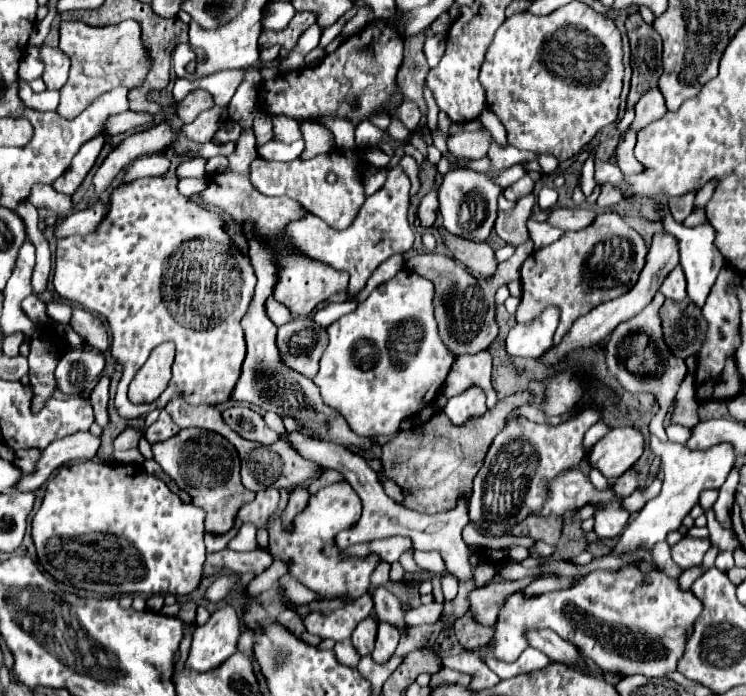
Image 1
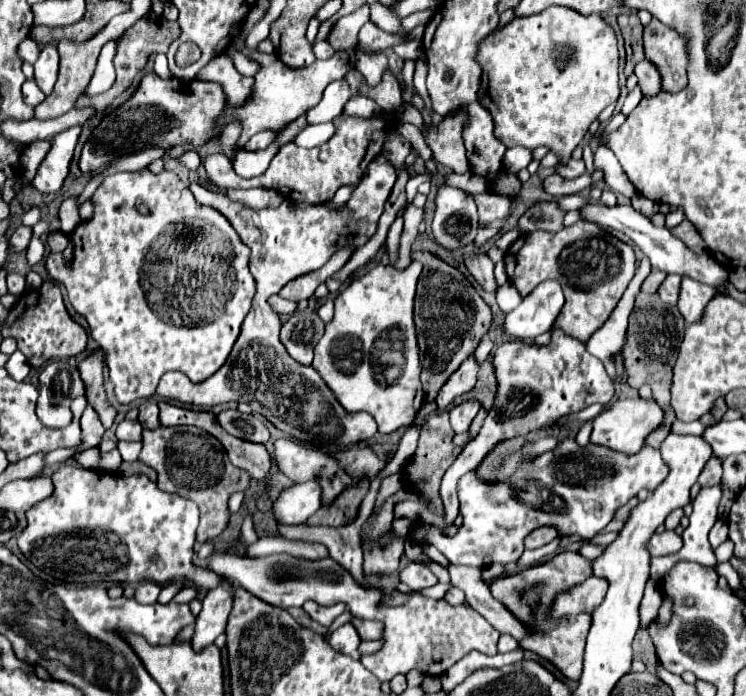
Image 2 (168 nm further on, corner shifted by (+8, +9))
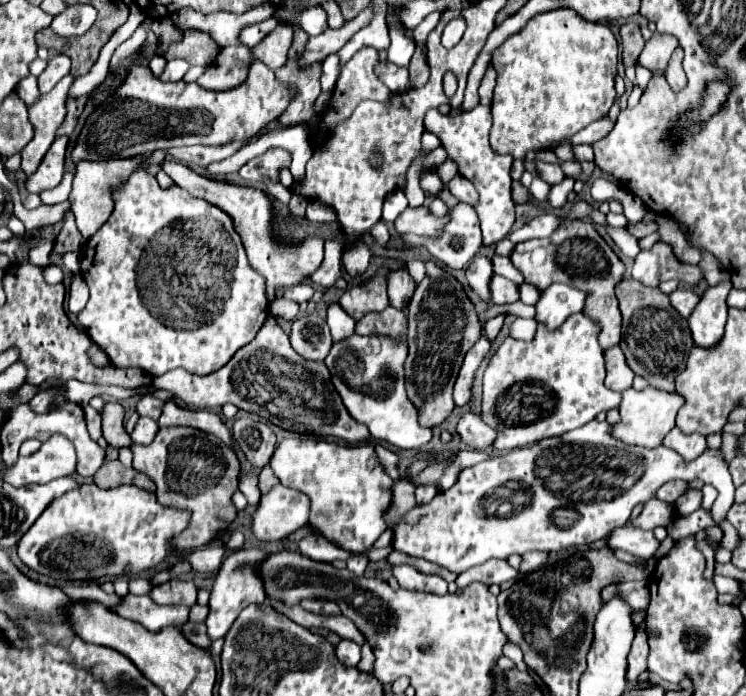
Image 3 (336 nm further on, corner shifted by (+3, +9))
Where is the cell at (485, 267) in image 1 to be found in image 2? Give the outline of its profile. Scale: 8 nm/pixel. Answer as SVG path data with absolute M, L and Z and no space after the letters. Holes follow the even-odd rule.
M478 252L478 254L468 254L464 256L464 264L470 270L470 274L490 292L496 290L496 280L494 280L494 262L488 258L488 254Z

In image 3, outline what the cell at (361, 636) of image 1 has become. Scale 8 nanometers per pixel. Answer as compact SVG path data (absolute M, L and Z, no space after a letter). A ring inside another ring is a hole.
M341 640L341 642L337 644L337 658L339 658L339 662L343 662L345 666L357 666L357 664L359 664L359 658L361 658L361 648L359 648L355 642Z

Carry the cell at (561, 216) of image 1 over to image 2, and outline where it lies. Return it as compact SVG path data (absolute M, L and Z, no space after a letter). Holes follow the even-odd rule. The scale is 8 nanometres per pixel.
M586 202L586 204L580 208L580 216L582 216L582 220L596 222L596 224L602 226L602 228L610 228L610 230L620 230L620 232L624 232L634 244L638 244L638 246L642 248L644 256L650 258L652 266L658 268L658 270L662 270L662 272L672 272L672 274L678 274L678 276L686 274L686 276L698 278L698 282L710 284L710 286L714 286L716 290L718 290L718 288L726 288L726 286L730 284L730 280L728 280L728 270L726 270L718 260L714 260L710 254L702 254L702 256L694 254L692 250L686 248L686 244L684 244L682 240L674 238L668 228L656 228L646 216L638 214L632 206L618 206L618 204L616 204L616 206L610 208L610 206L604 206L604 204L600 204L600 202L594 202L594 204L592 204L592 202Z

